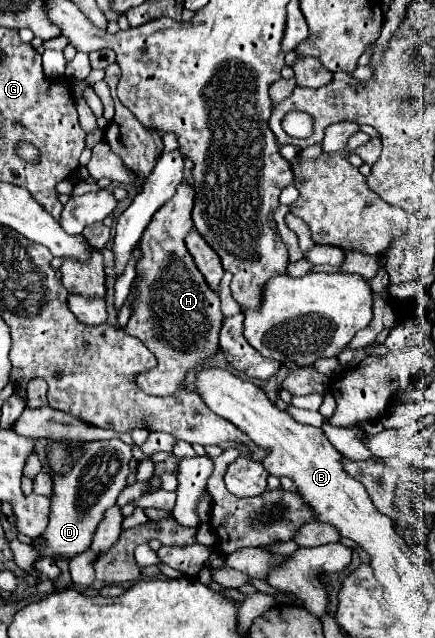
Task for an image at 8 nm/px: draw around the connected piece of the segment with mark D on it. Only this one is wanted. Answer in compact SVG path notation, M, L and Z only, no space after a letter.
M109 439L109 441L89 441L83 445L77 445L75 449L75 465L71 471L53 477L53 497L51 497L51 511L49 511L49 523L45 533L39 537L41 545L37 541L31 543L31 547L37 551L37 561L41 557L49 559L73 559L81 553L85 553L91 547L93 535L97 531L97 525L103 519L103 513L117 503L119 493L127 487L127 477L131 473L131 447L125 445L121 439Z

